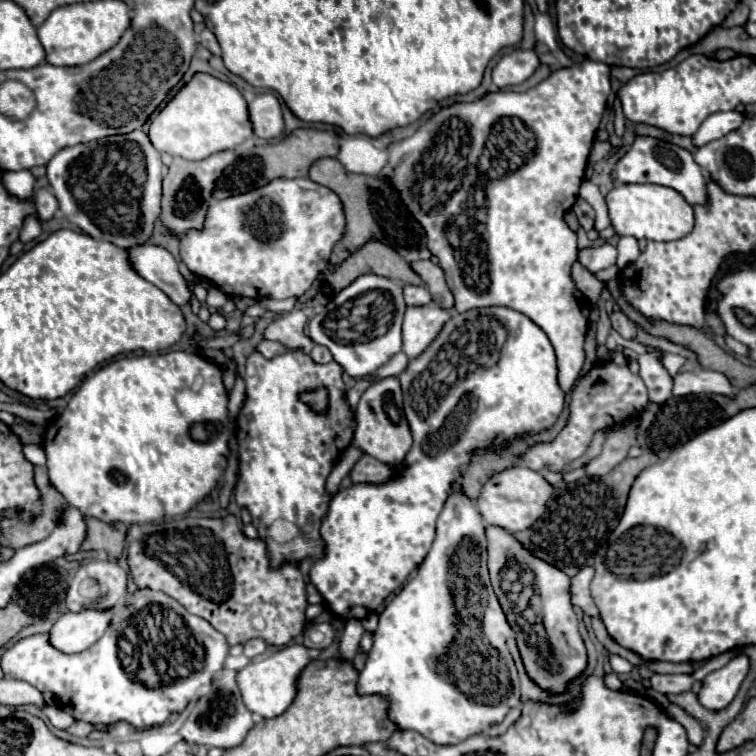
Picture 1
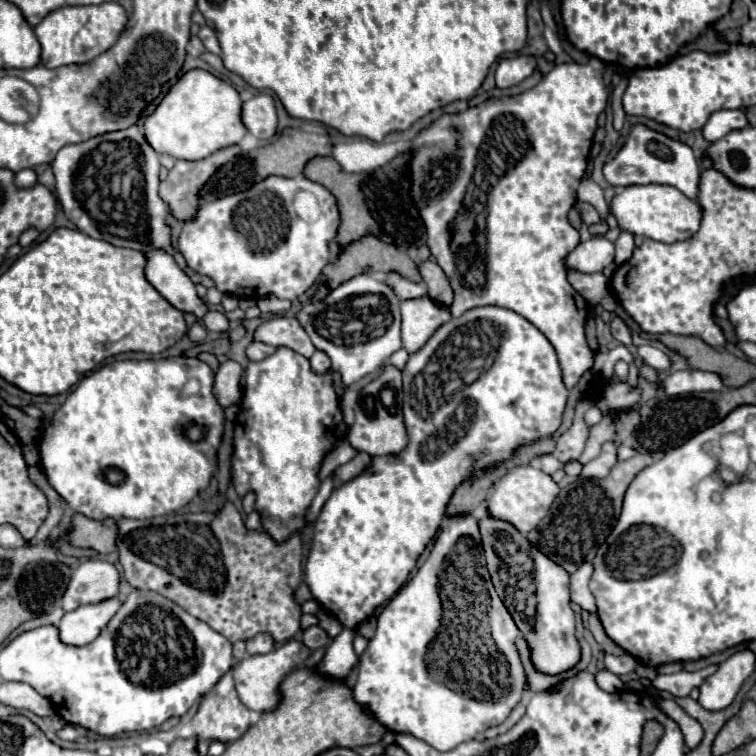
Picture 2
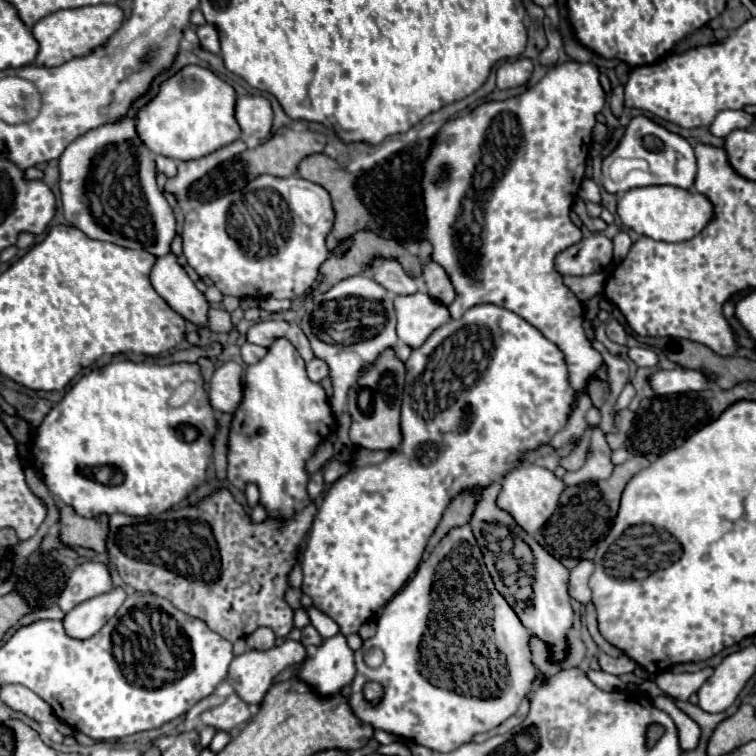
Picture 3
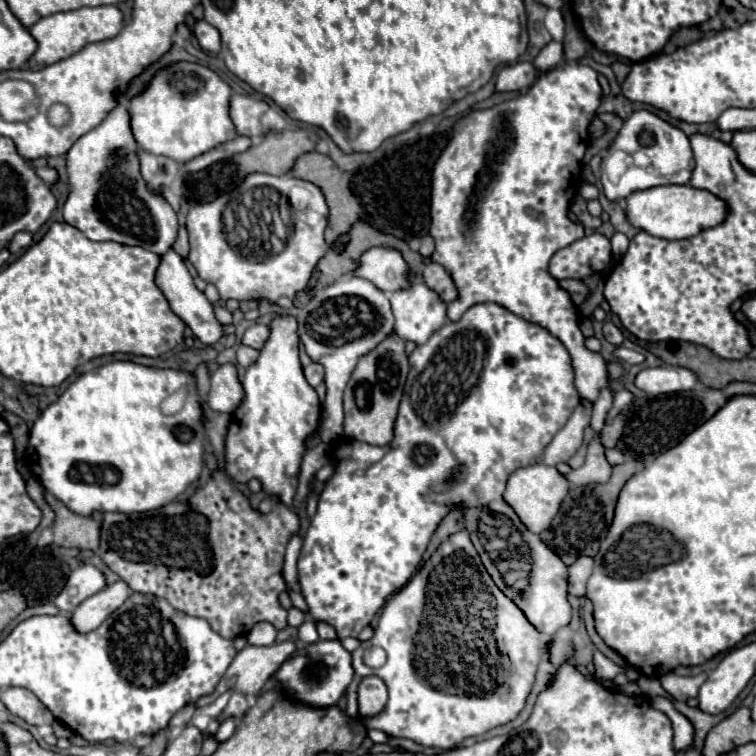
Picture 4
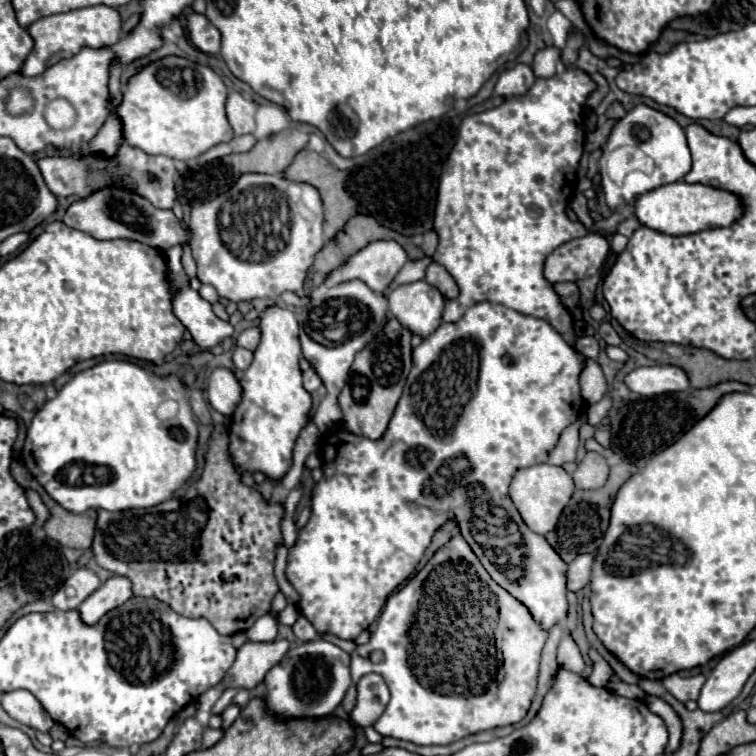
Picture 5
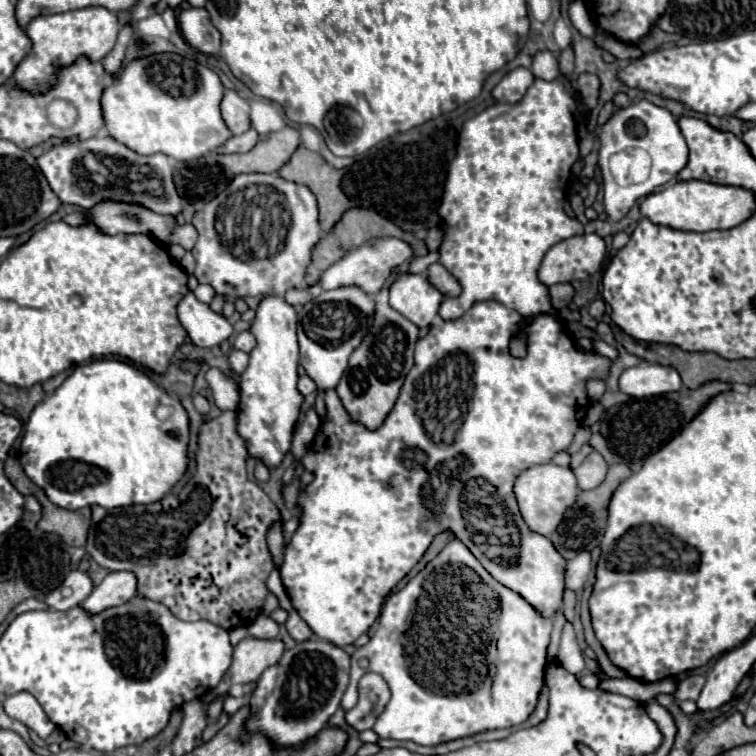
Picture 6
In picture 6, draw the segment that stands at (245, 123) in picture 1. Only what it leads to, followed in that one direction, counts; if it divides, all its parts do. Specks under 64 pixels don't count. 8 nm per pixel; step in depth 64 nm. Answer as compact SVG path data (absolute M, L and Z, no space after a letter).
M150 54L146 58L130 60L120 76L104 88L102 92L102 114L108 134L114 140L120 140L134 152L140 154L168 154L176 160L196 160L206 156L210 150L224 144L232 134L226 128L220 116L220 100L222 100L224 86L216 72L210 68L188 60L180 54Z

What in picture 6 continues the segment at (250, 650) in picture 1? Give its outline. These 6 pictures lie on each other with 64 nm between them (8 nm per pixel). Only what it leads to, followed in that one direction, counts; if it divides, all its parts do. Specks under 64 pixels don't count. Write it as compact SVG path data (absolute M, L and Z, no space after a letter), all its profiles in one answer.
M260 614L250 626L248 626L248 632L250 632L250 636L254 636L254 638L276 638L278 636L278 624L272 620L272 618L268 618L266 614Z

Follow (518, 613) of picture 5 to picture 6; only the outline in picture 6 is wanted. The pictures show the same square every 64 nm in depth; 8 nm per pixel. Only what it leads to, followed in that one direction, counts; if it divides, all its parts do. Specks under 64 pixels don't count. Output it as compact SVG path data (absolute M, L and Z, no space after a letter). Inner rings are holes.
M454 538L402 590L386 598L376 634L352 654L350 686L342 698L342 708L350 710L356 706L358 680L368 672L376 672L388 682L392 692L390 702L372 728L380 738L436 746L478 732L522 724L538 704L550 632L552 618L540 616L520 594L494 580L472 552ZM486 678L490 678L490 690L480 690Z

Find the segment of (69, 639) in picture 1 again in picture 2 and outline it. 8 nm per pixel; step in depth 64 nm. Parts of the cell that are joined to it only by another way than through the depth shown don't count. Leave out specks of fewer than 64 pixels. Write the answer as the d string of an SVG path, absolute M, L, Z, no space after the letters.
M114 596L112 600L102 600L100 604L82 604L80 608L66 612L58 626L60 640L72 646L90 644L110 622L120 604L120 598Z

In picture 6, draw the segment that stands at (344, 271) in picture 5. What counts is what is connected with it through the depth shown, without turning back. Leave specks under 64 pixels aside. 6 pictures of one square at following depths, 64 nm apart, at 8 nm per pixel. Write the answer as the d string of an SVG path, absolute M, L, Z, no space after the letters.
M380 238L380 240L372 240L370 244L362 244L350 252L346 252L336 264L332 264L320 278L320 284L324 290L336 290L342 286L358 286L364 288L364 292L368 294L376 294L392 276L392 272L404 264L404 260L408 260L412 256L412 246L400 238Z

